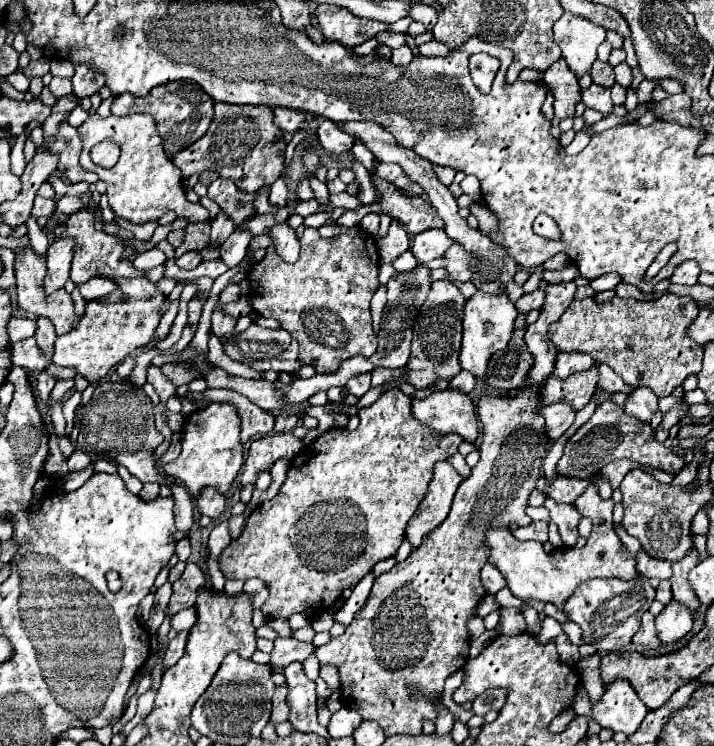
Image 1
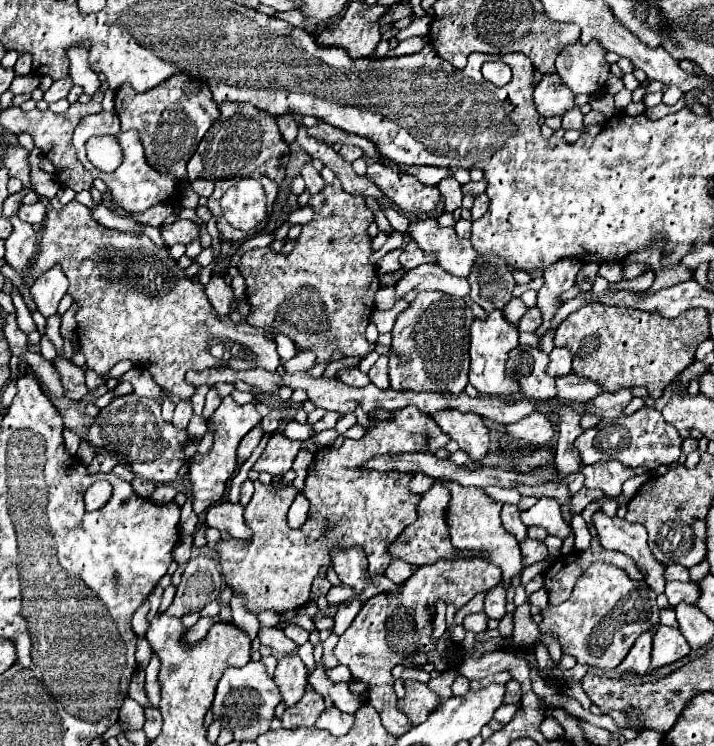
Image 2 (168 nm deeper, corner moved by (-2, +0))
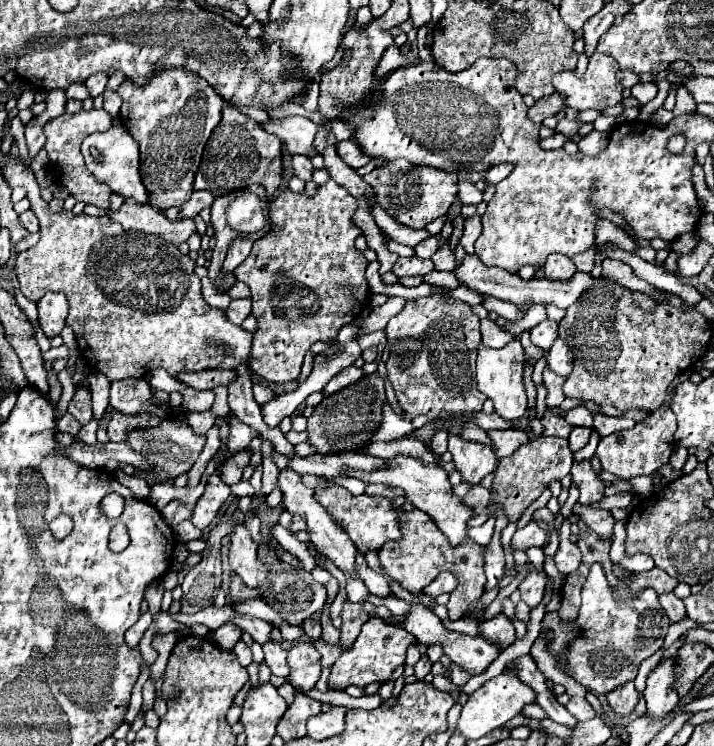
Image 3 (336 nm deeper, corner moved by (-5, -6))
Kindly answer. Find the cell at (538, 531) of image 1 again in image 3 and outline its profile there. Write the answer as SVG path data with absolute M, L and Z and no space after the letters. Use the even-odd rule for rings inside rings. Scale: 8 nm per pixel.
M530 568L528 578L518 586L522 600L528 604L528 608L536 608L542 602L544 586L546 586L546 578L542 574L538 574L534 568Z

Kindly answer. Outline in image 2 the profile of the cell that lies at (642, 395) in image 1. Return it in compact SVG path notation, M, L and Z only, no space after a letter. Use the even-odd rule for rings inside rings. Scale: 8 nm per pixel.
M621 388L617 392L603 392L587 402L587 412L595 412L599 418L617 418L623 414L625 406L633 400L631 388Z

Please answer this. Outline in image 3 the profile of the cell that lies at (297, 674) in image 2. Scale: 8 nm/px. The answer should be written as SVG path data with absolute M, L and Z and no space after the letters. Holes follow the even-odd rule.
M300 640L288 652L288 664L290 664L288 680L302 692L310 690L320 678L320 672L322 672L320 660L322 656L314 648L314 644L308 640Z

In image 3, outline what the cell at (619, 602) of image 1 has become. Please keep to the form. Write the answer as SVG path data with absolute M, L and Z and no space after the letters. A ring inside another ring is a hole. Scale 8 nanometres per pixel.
M590 566L590 574L582 586L580 616L574 622L562 624L556 612L550 612L542 626L550 626L554 640L548 642L552 654L566 652L568 672L590 692L608 694L614 688L636 678L640 664L658 652L664 644L670 620L662 614L658 594L644 590L638 598L616 602L614 592L606 582L602 566Z

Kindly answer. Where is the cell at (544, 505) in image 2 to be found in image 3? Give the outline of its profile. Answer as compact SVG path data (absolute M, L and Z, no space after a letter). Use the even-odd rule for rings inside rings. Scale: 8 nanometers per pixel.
M530 520L524 528L516 530L516 534L512 536L510 548L512 548L512 550L528 550L528 548L532 548L532 546L542 548L542 546L546 544L546 540L548 540L546 532L544 532L534 520Z

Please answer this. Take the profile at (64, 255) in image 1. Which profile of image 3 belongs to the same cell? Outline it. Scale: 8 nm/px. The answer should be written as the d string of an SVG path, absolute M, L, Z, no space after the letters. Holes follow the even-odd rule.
M46 294L38 302L38 322L48 338L54 338L62 332L66 316L68 316L68 302L64 294Z

